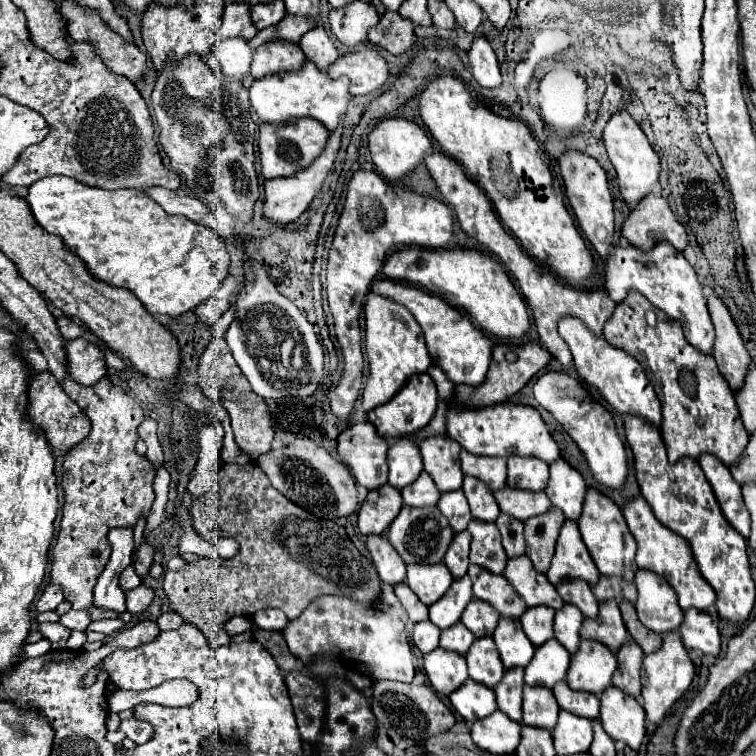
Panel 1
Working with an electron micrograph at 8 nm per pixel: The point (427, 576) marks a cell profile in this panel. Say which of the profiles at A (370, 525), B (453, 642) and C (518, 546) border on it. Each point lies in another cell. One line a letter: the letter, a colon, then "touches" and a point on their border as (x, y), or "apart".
A: apart
B: apart
C: apart

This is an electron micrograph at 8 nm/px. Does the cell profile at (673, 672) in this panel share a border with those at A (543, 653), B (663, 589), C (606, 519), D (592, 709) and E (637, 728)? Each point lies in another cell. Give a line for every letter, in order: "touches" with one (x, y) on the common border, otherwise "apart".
A: apart
B: touches (669, 632)
C: apart
D: apart
E: touches (643, 709)

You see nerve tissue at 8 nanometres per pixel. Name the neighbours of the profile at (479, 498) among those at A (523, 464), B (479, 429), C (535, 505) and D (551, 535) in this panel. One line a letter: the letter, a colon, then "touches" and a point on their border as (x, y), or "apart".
A: apart
B: apart
C: touches (496, 502)
D: apart

